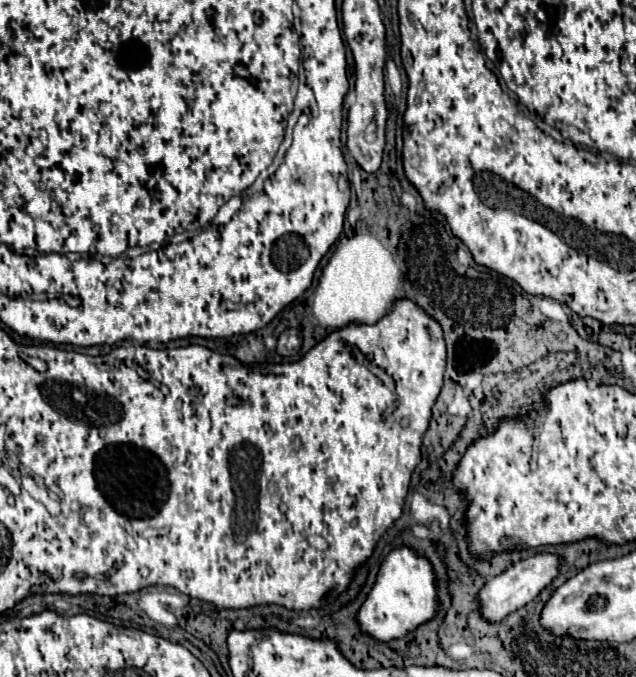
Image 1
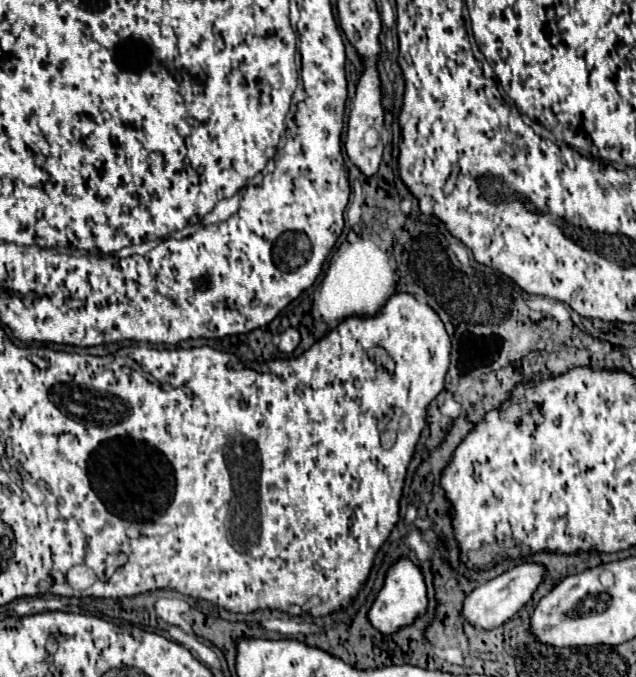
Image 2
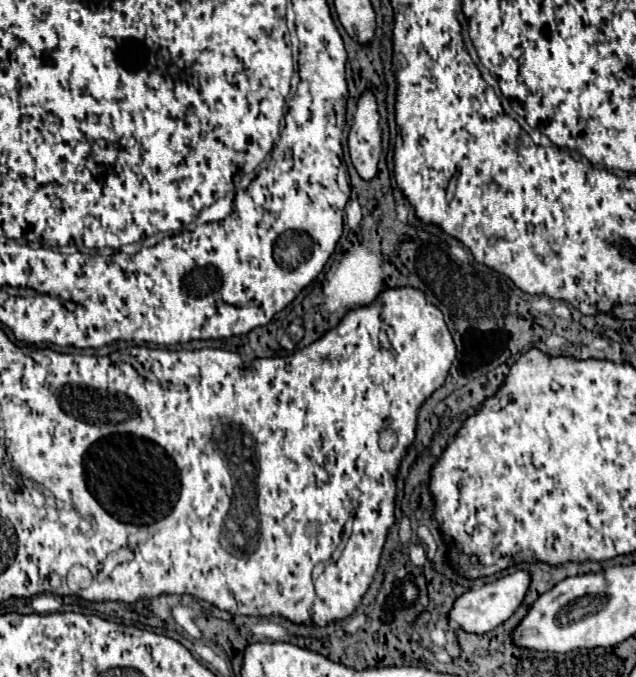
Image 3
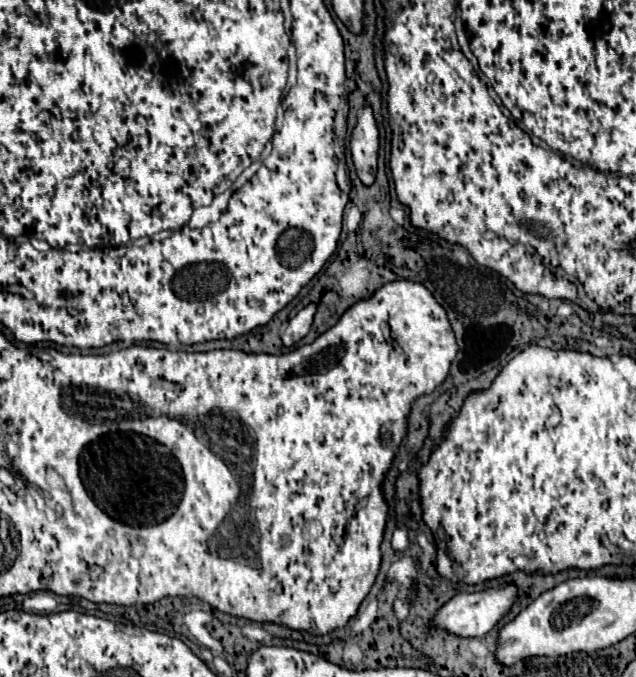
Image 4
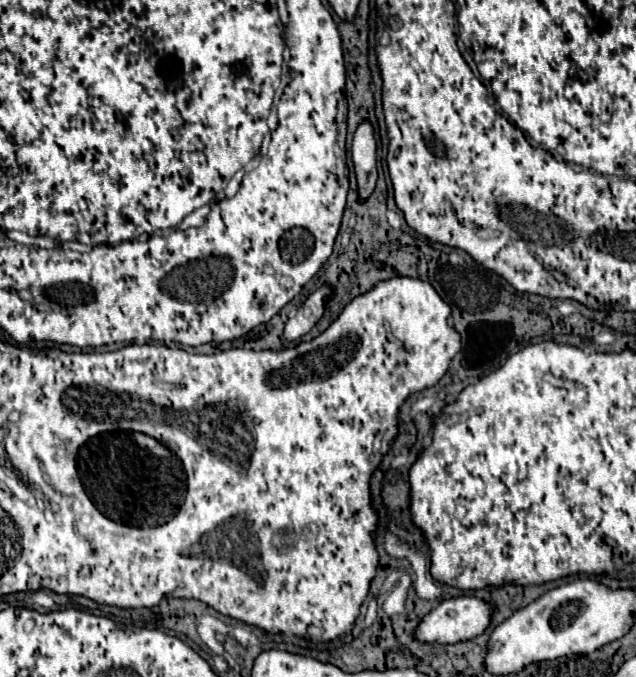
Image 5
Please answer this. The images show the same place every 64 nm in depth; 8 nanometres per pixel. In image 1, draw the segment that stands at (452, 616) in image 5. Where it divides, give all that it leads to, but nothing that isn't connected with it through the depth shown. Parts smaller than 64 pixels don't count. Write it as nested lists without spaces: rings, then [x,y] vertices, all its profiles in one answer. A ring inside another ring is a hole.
[[[540,552],[540,554],[534,554],[530,558],[516,562],[512,568],[490,578],[478,594],[478,600],[482,606],[482,616],[492,622],[500,622],[504,616],[508,616],[508,612],[522,608],[524,604],[534,600],[560,574],[560,566],[562,566],[562,558],[558,554]]]

